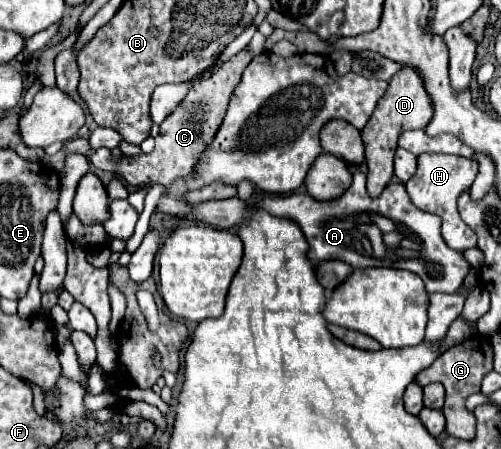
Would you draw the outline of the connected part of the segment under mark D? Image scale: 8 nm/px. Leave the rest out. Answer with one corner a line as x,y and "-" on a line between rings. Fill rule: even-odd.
402,66
400,72
390,80
390,86
386,94
378,100
378,106
368,120
368,124
362,130
362,140
366,148
366,166
368,166
368,192
370,196
378,196
378,192
384,190
384,186
390,182
394,170
392,170
392,160
396,152
396,142
398,136
404,130
414,130
414,128
426,128
428,122
434,116
434,106
432,98
424,86
424,80
420,72
412,66

